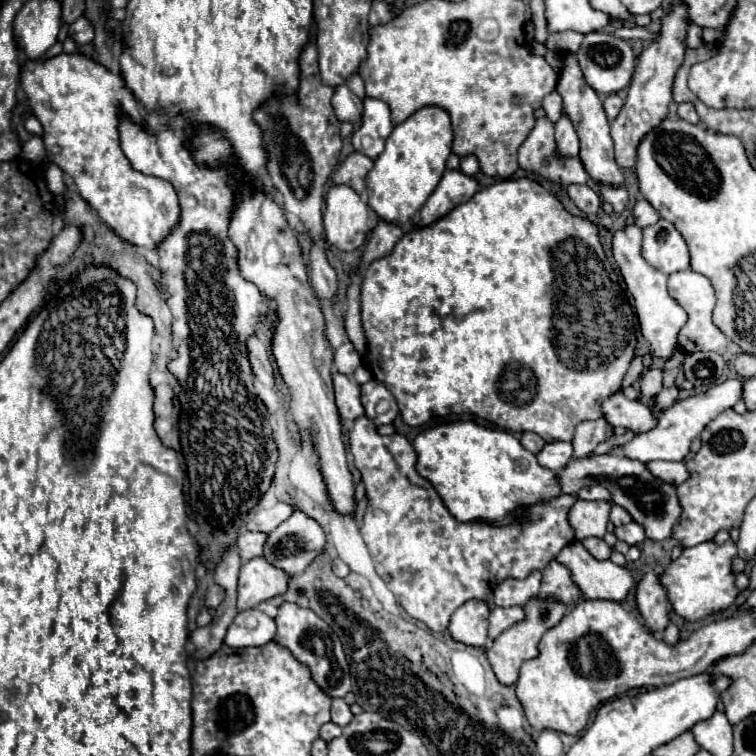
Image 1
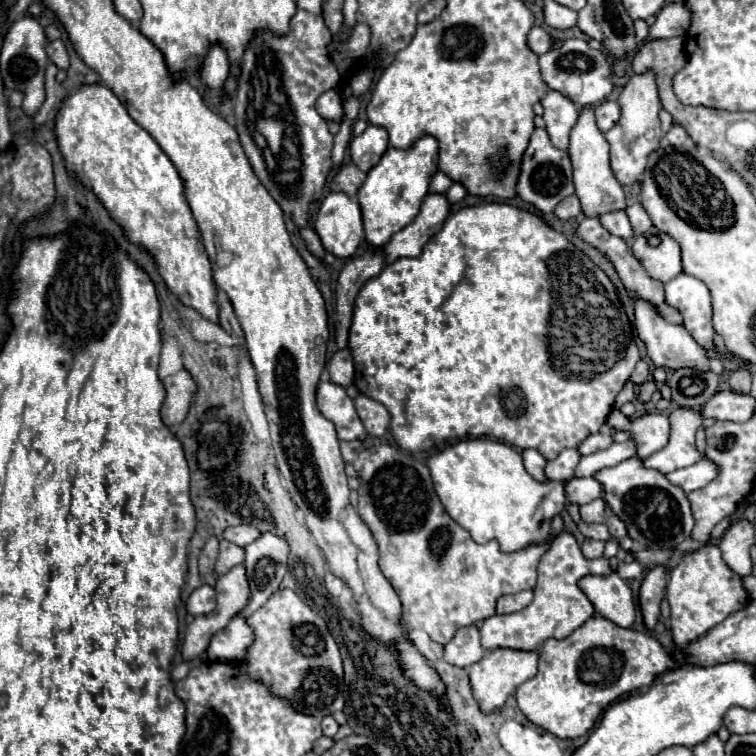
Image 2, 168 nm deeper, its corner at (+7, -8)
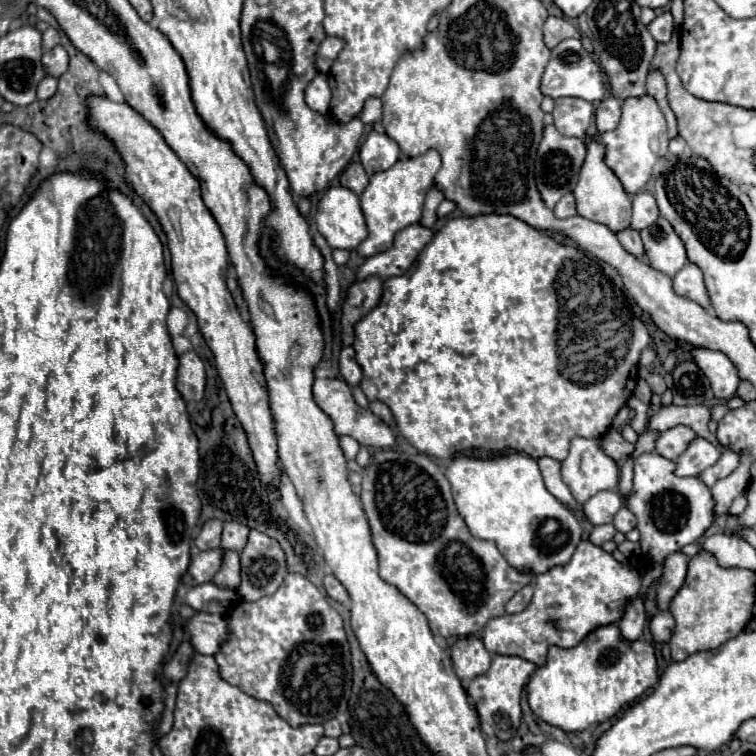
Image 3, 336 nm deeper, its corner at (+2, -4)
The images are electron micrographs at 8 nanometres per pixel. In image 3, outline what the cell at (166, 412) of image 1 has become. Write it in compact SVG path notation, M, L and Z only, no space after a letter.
M187 351L185 355L179 357L177 391L187 403L203 399L205 367L203 367L203 361L199 359L199 355L195 351Z

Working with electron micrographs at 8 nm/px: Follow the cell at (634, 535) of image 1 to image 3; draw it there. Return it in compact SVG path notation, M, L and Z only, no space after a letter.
M541 457L537 459L539 467L541 467L541 475L543 475L543 481L545 481L545 487L551 495L555 495L563 505L567 505L569 509L573 511L581 511L581 503L577 503L573 499L573 493L569 491L569 487L563 483L561 479L561 463L551 459L551 457Z

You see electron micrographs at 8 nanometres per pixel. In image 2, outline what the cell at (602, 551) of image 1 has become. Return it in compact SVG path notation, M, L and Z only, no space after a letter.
M586 539L582 543L582 553L586 559L596 559L596 557L602 557L604 553L604 541L592 541L592 539Z

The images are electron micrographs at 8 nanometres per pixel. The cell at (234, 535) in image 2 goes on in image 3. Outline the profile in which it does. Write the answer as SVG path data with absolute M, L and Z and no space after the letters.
M237 521L223 523L221 547L241 553L243 547L245 547L245 543L247 543L247 535L249 535L249 527L245 527L243 523L237 523Z

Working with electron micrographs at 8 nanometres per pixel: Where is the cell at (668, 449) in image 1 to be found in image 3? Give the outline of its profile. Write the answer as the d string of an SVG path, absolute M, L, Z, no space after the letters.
M697 437L693 439L693 443L689 443L689 447L675 459L675 473L679 477L695 477L699 475L703 469L711 467L713 463L717 463L717 459L721 457L721 451L717 449L717 445L713 445L711 441Z

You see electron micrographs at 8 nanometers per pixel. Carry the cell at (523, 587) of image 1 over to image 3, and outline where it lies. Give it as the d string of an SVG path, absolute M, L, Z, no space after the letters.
M527 585L527 587L523 587L521 591L517 591L517 593L509 599L505 611L507 611L507 613L521 613L521 611L531 603L531 597L533 597L533 585Z

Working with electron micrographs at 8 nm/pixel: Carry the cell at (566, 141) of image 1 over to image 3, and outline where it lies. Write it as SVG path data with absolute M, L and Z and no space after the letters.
M563 97L555 101L553 125L565 137L585 137L585 131L593 119L593 103L575 97Z

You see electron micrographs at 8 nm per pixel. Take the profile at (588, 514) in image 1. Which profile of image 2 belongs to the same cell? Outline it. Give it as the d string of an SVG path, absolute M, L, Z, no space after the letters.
M594 499L580 507L580 515L586 523L606 523L606 503L604 499Z

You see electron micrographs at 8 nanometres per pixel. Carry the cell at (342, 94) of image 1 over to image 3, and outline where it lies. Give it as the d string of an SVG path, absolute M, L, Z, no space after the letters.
M319 73L319 75L309 83L309 87L305 89L305 101L307 101L307 105L309 105L313 111L317 111L317 113L321 113L321 115L327 115L327 113L329 113L329 103L331 103L331 99L333 99L333 93L331 93L331 87L329 87L329 83L327 83L327 75Z

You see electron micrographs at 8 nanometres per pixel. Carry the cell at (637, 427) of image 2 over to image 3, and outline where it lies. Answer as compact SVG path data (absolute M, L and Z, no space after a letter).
M671 427L669 431L663 431L657 437L655 453L673 461L685 451L685 447L691 439L695 439L695 433L689 427Z

